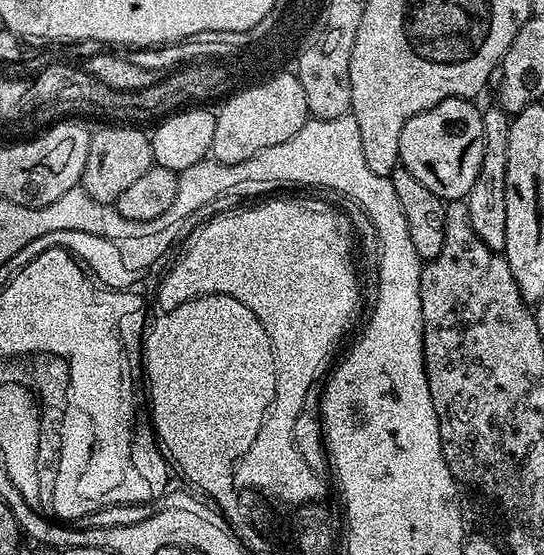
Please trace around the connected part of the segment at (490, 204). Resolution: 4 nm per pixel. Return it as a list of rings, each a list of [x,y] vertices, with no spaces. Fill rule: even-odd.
[[[492,104],[489,110],[483,111],[484,119],[484,151],[482,152],[482,168],[478,168],[478,180],[474,180],[474,188],[470,188],[467,196],[468,215],[474,232],[491,250],[503,251],[506,244],[506,164],[508,163],[508,145],[510,144],[510,115],[501,110],[499,105]]]

